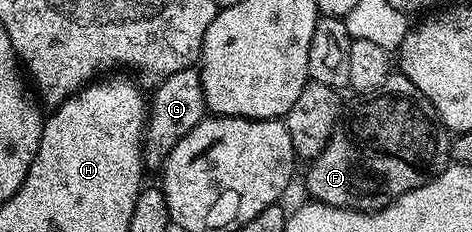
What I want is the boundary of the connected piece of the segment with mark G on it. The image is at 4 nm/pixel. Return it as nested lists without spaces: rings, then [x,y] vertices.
[[[198,68],[176,71],[174,75],[158,82],[154,89],[155,94],[149,97],[147,124],[143,131],[143,164],[148,170],[158,170],[166,161],[169,151],[173,151],[181,138],[189,135],[189,131],[193,131],[193,127],[197,127],[197,123],[201,123],[208,112]]]

